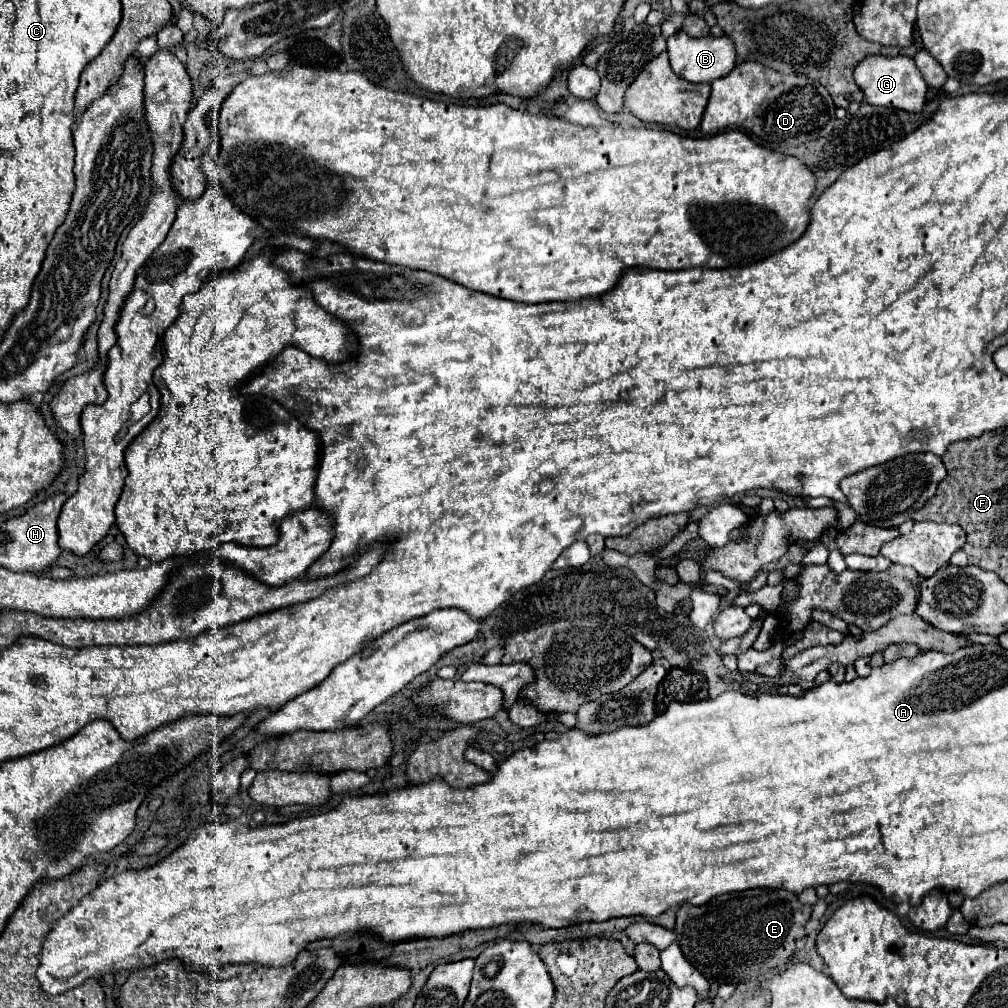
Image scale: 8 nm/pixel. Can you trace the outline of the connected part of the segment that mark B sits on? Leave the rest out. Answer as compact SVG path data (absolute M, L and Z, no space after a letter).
M679 30L671 38L667 38L667 52L673 72L687 82L713 82L721 76L727 76L735 66L735 46L727 36L691 38L683 30Z

